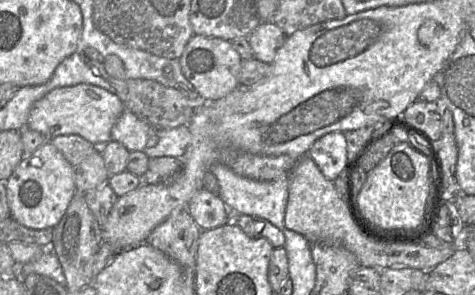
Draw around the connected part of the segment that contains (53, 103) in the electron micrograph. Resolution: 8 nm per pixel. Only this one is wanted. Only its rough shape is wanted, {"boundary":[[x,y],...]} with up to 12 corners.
{"boundary":[[56,88],[32,106],[27,128],[47,140],[111,141],[124,103],[103,88]]}

